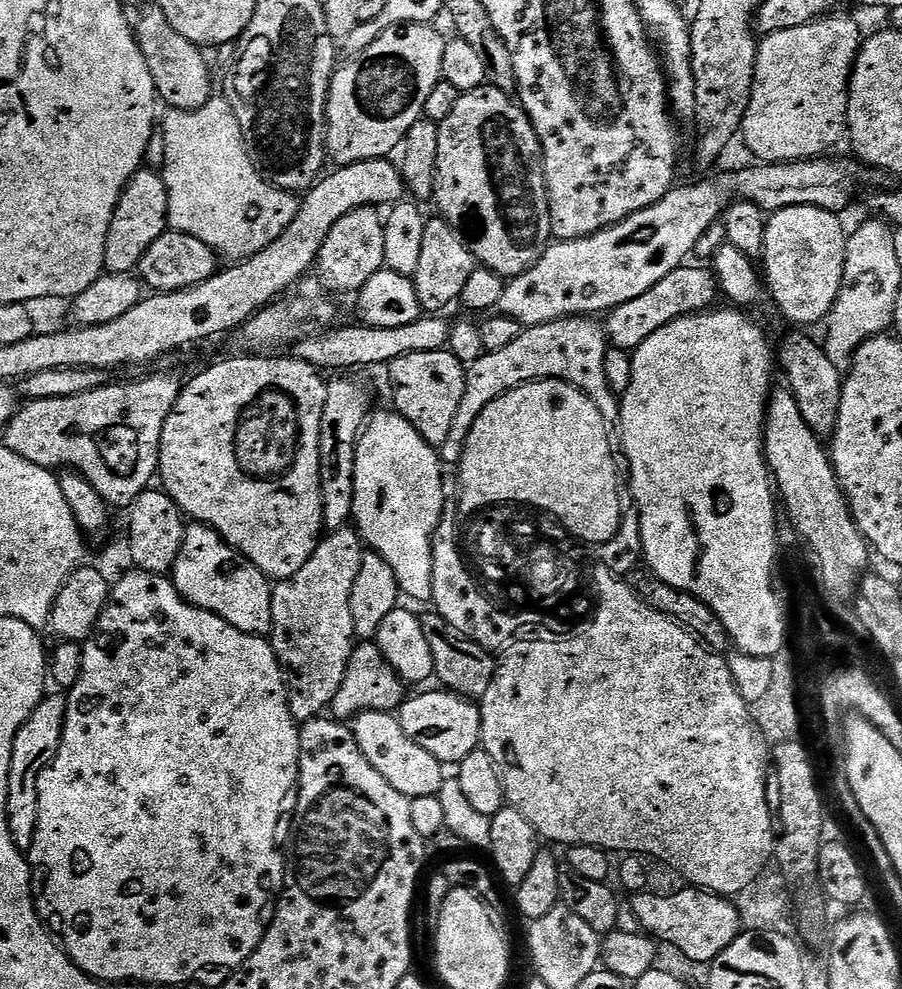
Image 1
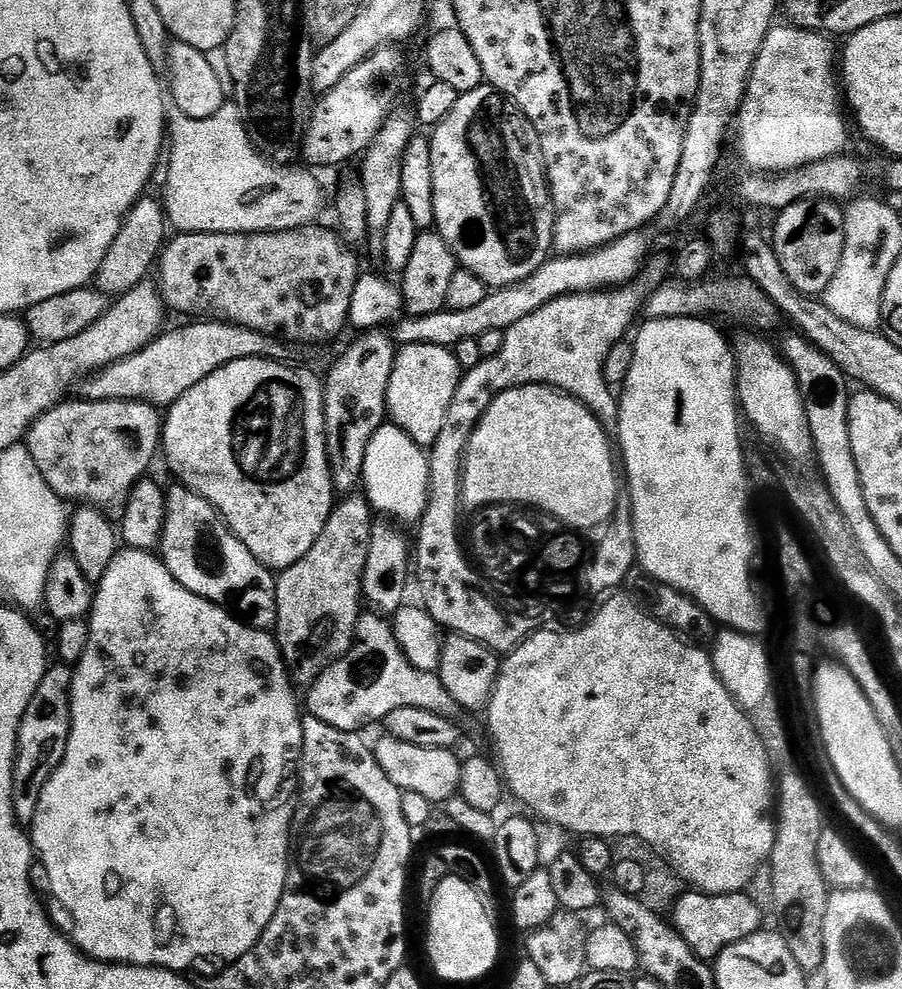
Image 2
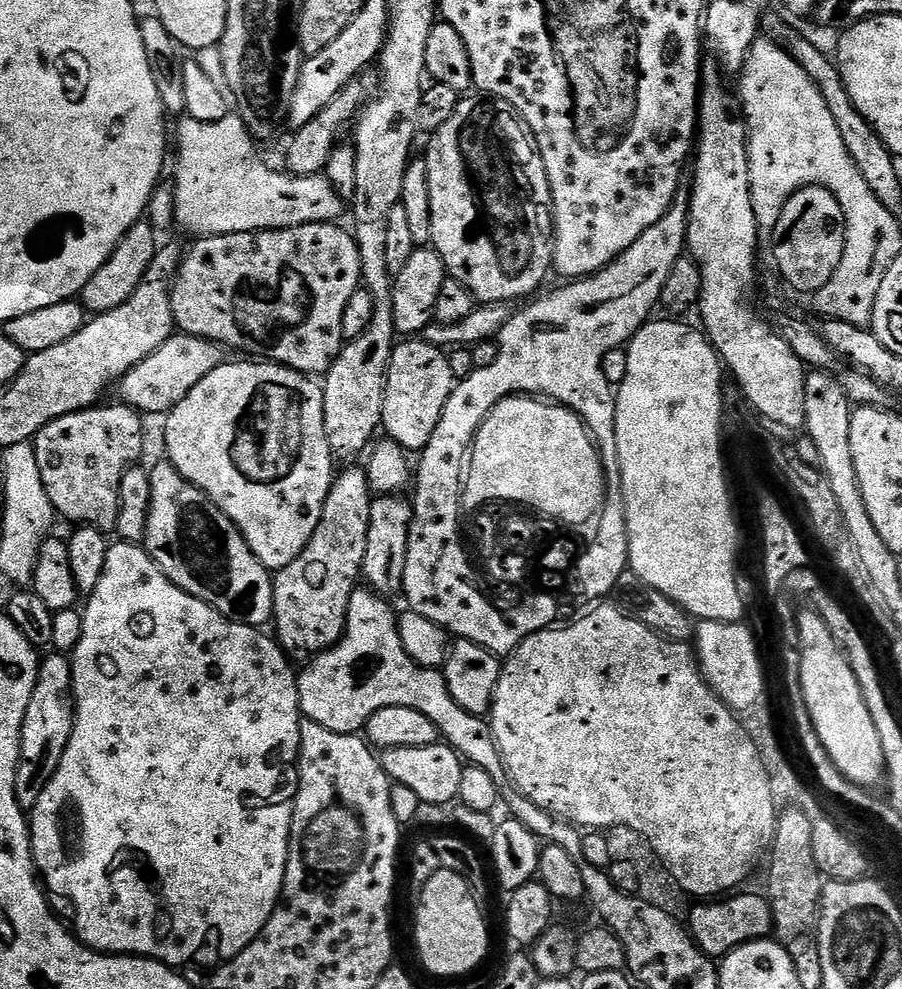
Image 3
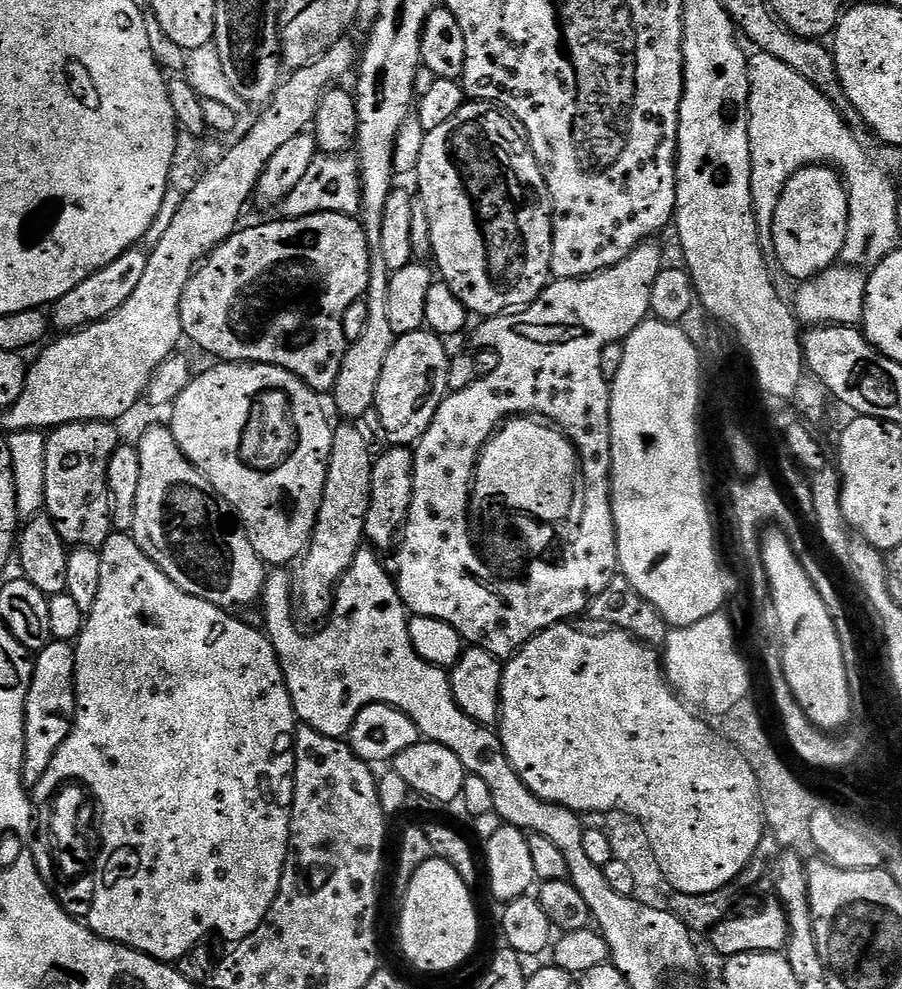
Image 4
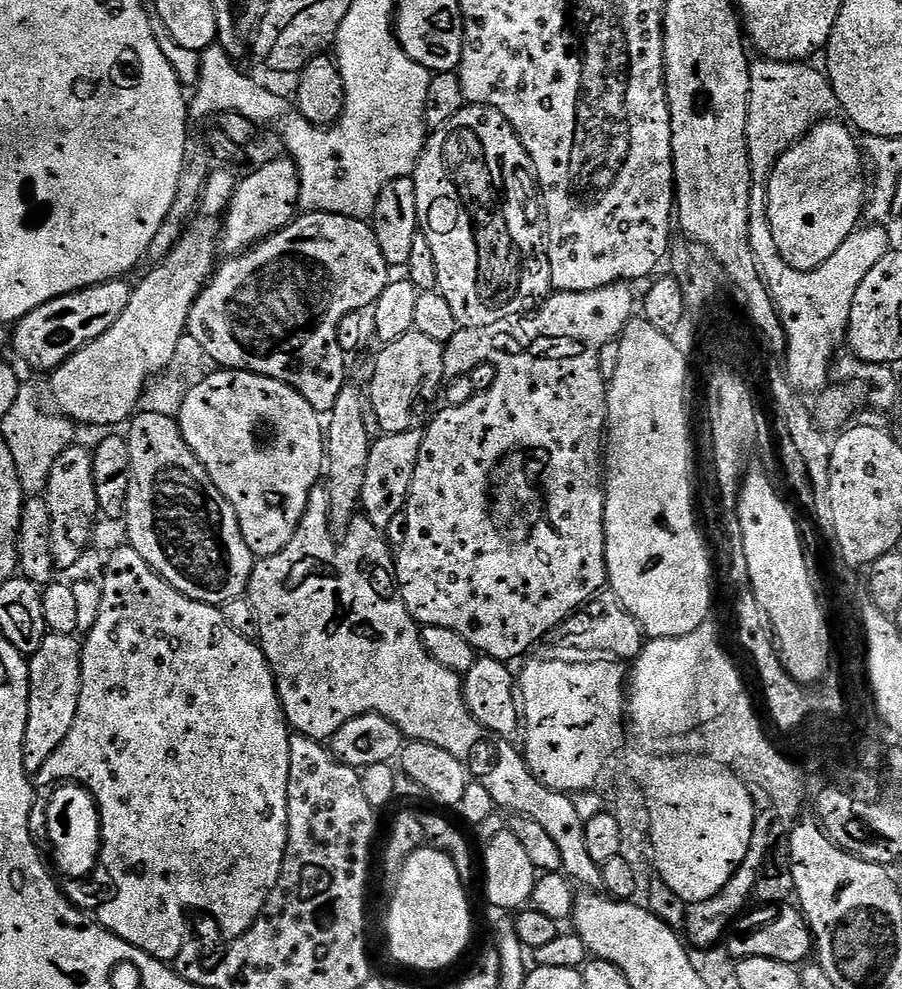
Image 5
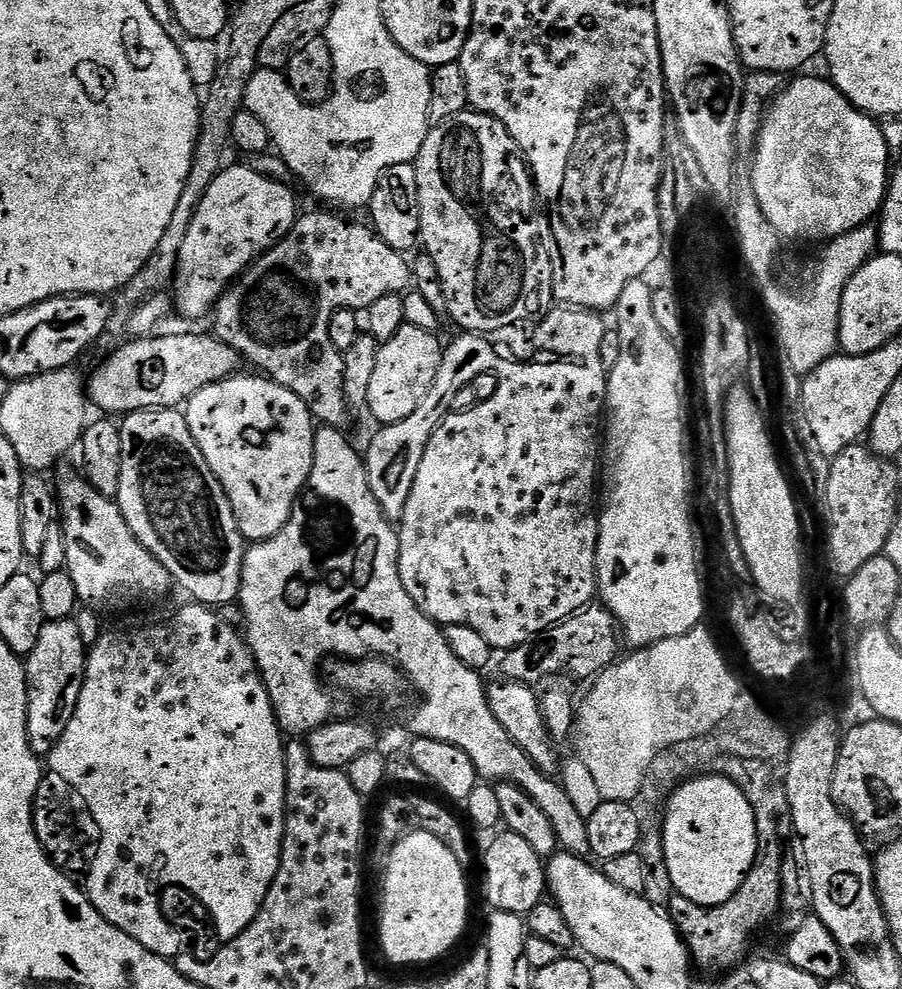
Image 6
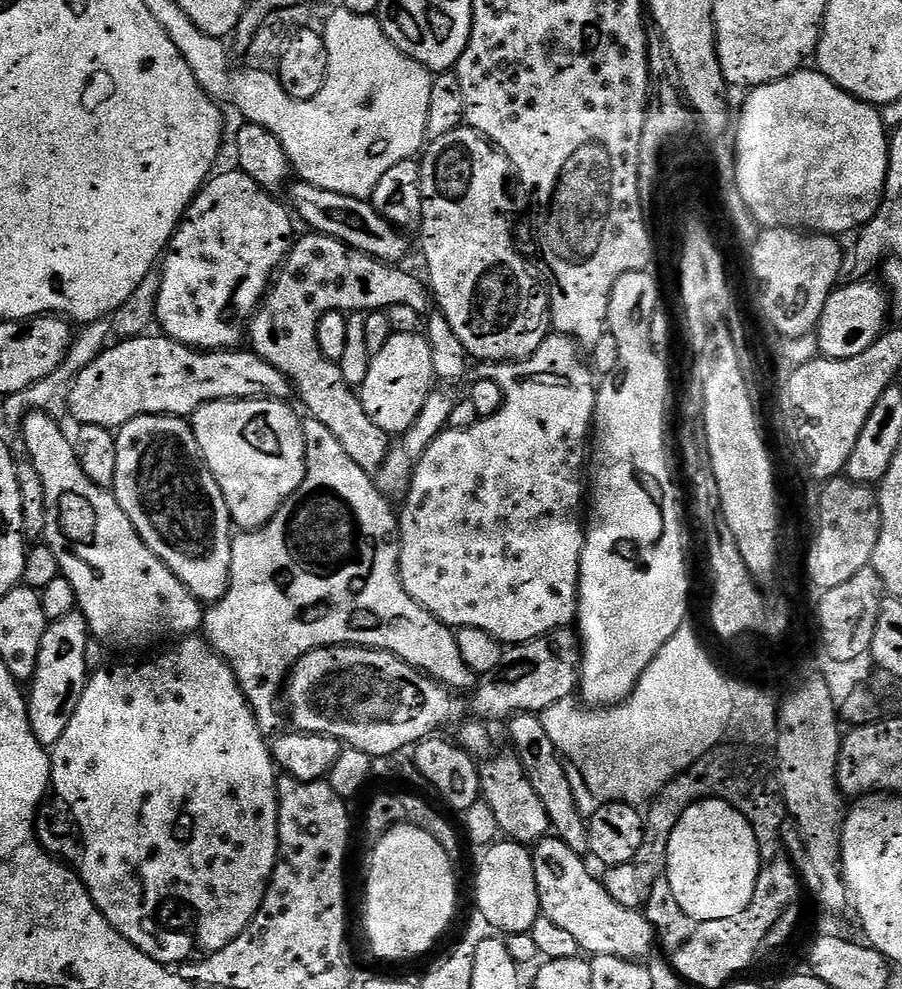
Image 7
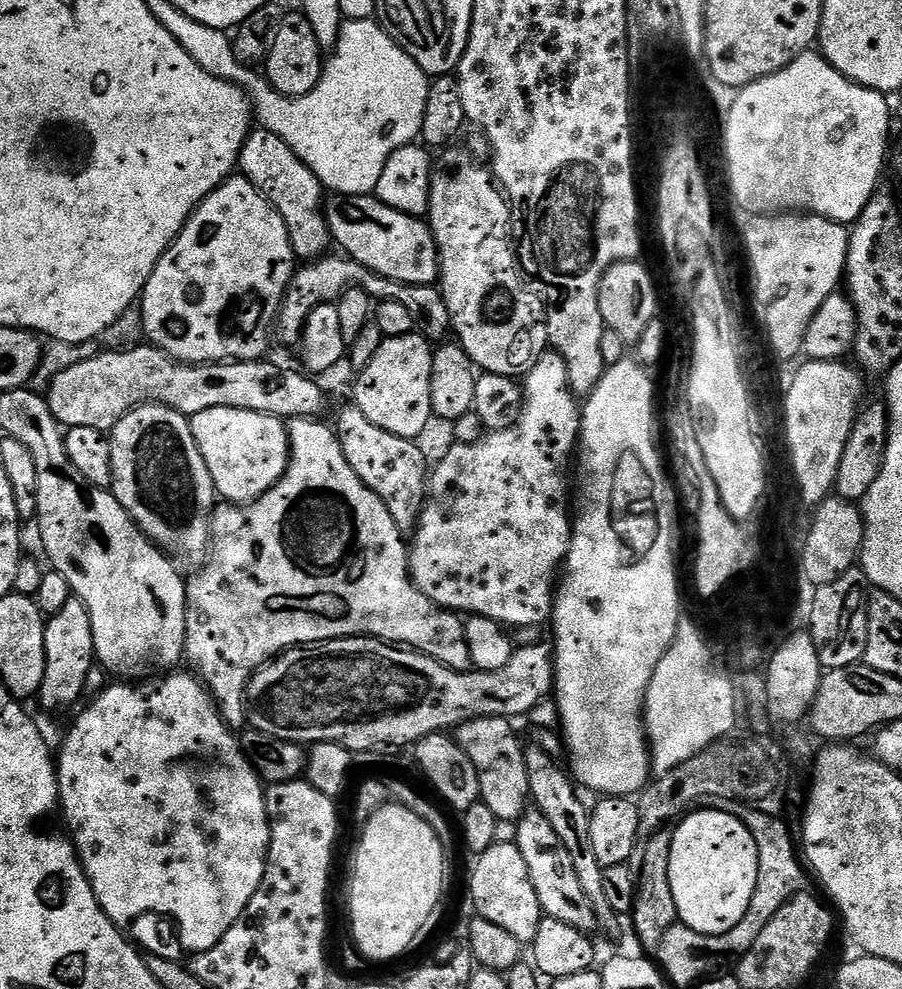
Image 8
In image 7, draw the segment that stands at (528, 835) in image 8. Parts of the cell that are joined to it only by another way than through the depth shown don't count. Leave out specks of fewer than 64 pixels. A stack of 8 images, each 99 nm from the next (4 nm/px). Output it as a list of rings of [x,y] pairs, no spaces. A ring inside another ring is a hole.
[[[555,834],[537,840],[531,853],[543,919],[567,930],[589,957],[613,956],[640,962],[645,959],[643,956],[651,954],[652,944],[654,948],[657,943],[656,933],[643,911],[627,908],[610,898],[603,883],[597,877],[595,880],[584,865],[585,857],[581,853],[570,850]]]

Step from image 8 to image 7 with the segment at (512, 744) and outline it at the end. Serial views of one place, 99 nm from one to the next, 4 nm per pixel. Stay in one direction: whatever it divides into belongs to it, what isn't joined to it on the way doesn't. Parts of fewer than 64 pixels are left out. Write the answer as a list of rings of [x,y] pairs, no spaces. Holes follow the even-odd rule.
[[[508,751],[501,756],[494,756],[484,762],[489,764],[479,765],[480,795],[488,803],[490,810],[494,810],[500,831],[509,841],[525,846],[535,845],[537,840],[544,839],[550,832],[546,806],[542,806],[542,798],[534,794],[534,786],[530,786],[524,767],[516,755]]]

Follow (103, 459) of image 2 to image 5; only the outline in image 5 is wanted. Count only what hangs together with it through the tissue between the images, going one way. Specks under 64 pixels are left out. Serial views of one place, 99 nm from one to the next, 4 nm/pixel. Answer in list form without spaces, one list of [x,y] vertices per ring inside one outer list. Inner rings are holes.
[[[74,442],[54,462],[50,478],[42,493],[46,506],[50,506],[50,548],[57,569],[72,568],[84,556],[92,531],[96,528],[96,516],[101,515],[98,494],[94,490],[94,462],[91,451]]]

